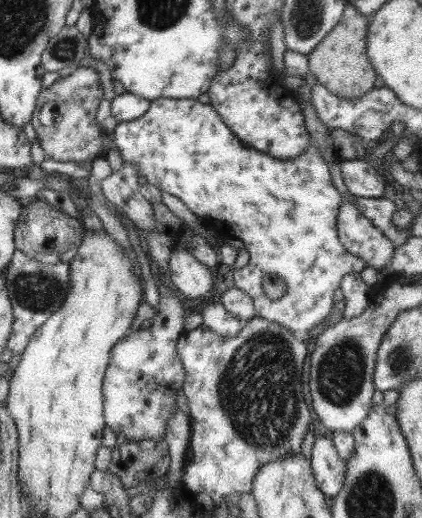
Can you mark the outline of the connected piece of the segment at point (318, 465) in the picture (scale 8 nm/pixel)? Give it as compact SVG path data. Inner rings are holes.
M317 436L308 459L317 489L327 497L335 497L342 488L346 465L337 455L333 443Z

